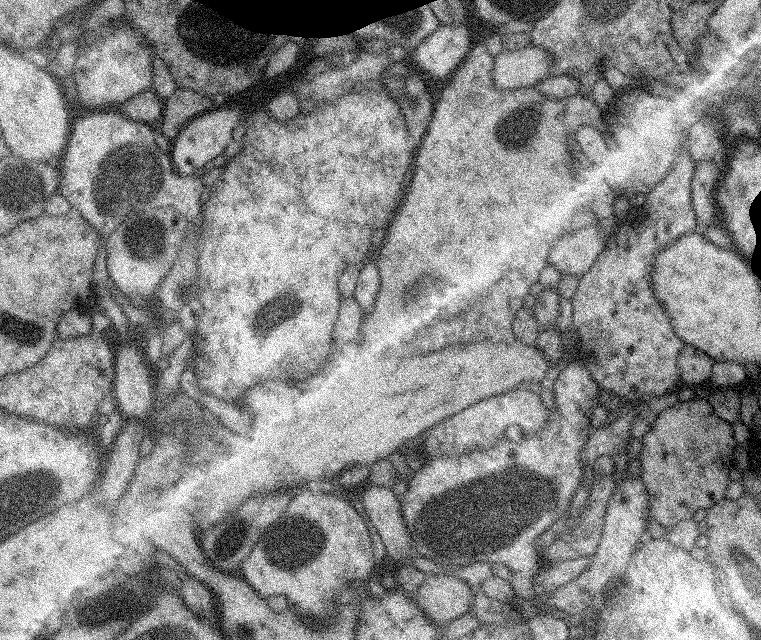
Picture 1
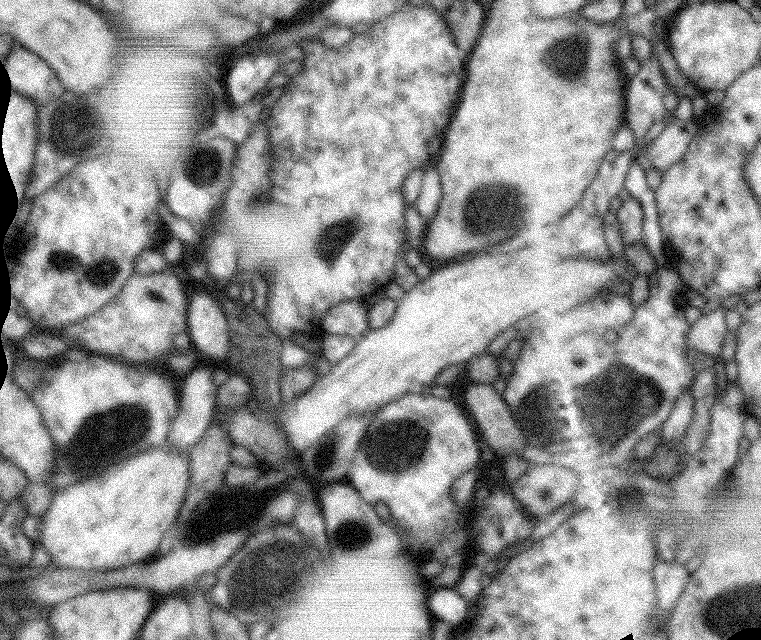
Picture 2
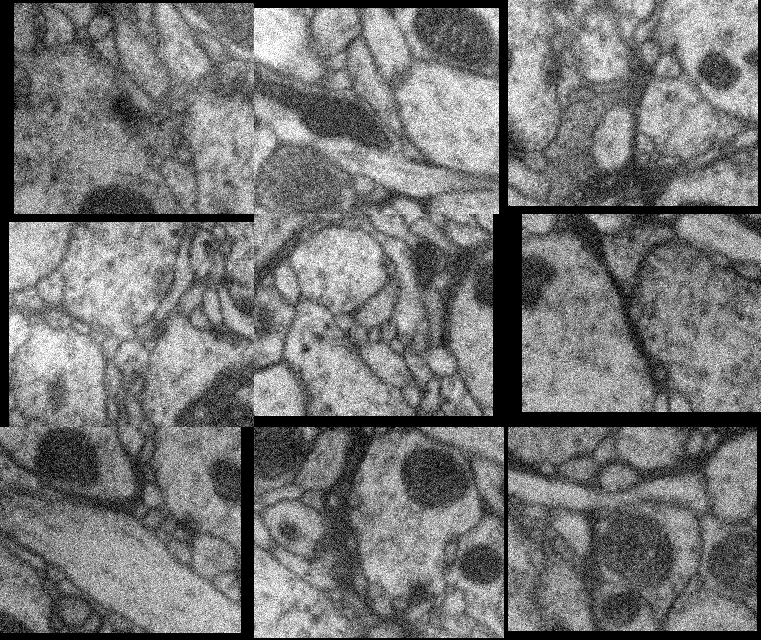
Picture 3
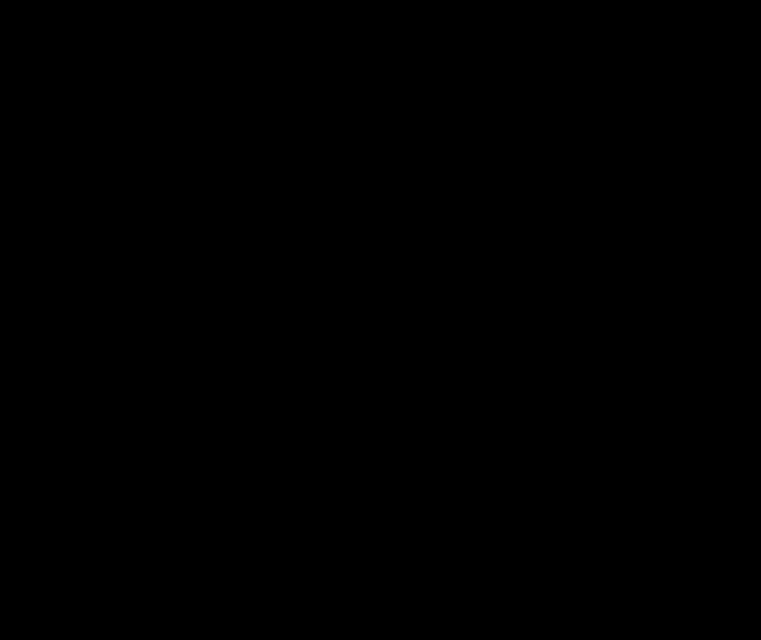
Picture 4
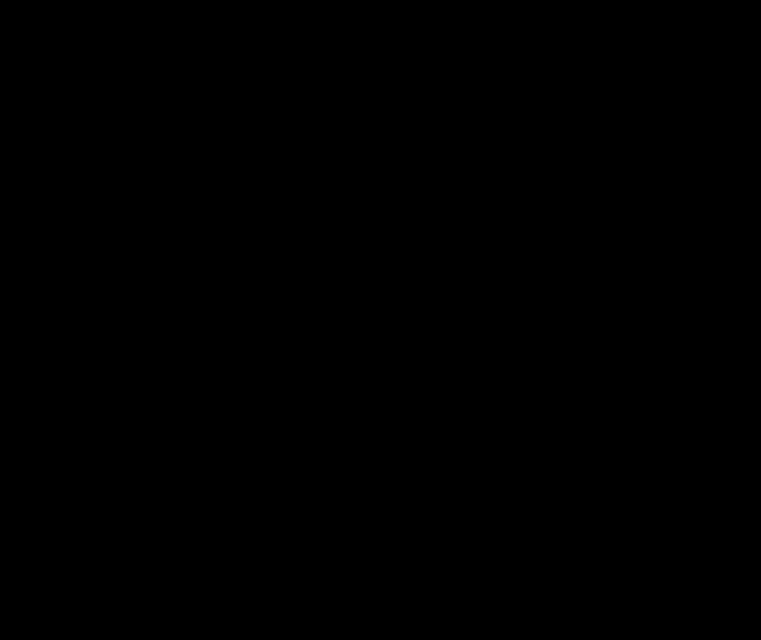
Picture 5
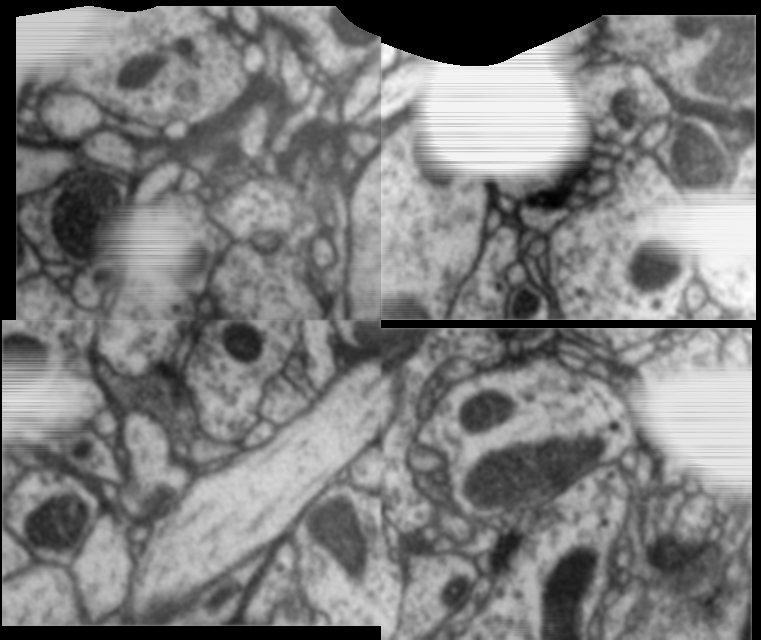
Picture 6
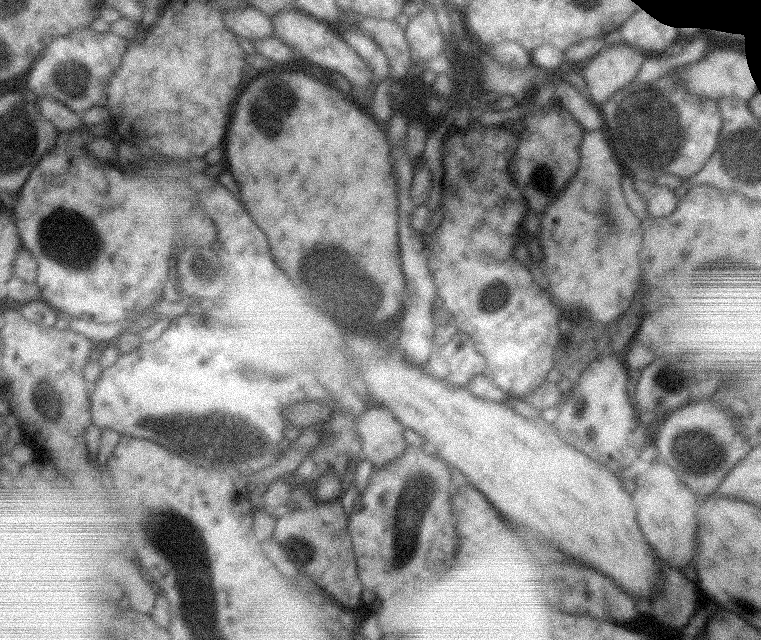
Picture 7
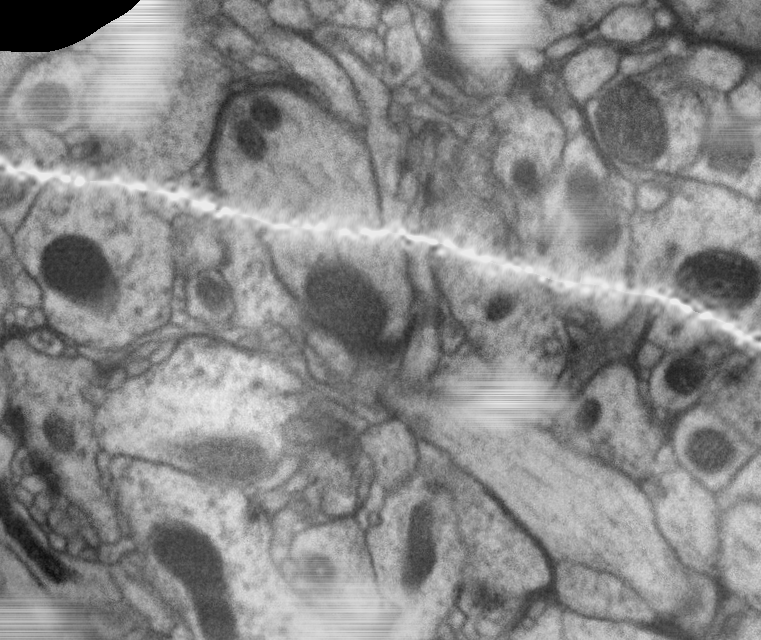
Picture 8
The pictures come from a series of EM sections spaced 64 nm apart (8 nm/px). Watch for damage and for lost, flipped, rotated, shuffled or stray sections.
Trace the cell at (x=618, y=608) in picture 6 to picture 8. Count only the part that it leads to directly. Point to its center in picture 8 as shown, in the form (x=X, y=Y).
(x=141, y=599)

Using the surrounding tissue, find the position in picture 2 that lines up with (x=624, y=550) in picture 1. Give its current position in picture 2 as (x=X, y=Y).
(x=728, y=446)

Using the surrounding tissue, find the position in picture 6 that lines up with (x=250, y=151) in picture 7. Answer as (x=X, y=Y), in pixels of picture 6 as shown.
(x=463, y=201)

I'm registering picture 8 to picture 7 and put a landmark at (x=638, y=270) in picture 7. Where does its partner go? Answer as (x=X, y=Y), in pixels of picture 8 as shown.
(x=626, y=269)

